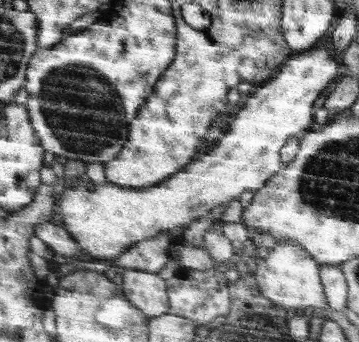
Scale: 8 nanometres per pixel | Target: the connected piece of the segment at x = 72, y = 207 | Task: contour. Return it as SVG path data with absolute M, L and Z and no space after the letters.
M333 39L331 43L317 43L307 52L289 56L289 61L278 71L278 76L259 86L245 107L236 110L233 125L218 139L217 145L200 152L181 173L163 184L150 188L126 188L108 181L93 188L89 187L90 179L86 174L71 180L72 184L60 201L61 224L80 243L84 259L97 261L118 258L135 244L157 237L163 231L187 229L192 221L207 215L221 203L228 203L233 197L239 198L243 191L255 192L263 188L283 168L280 149L293 137L293 133L301 133L313 123L313 103L329 83L335 83L333 79L339 73L339 57L343 68L343 54L339 56L335 52Z

